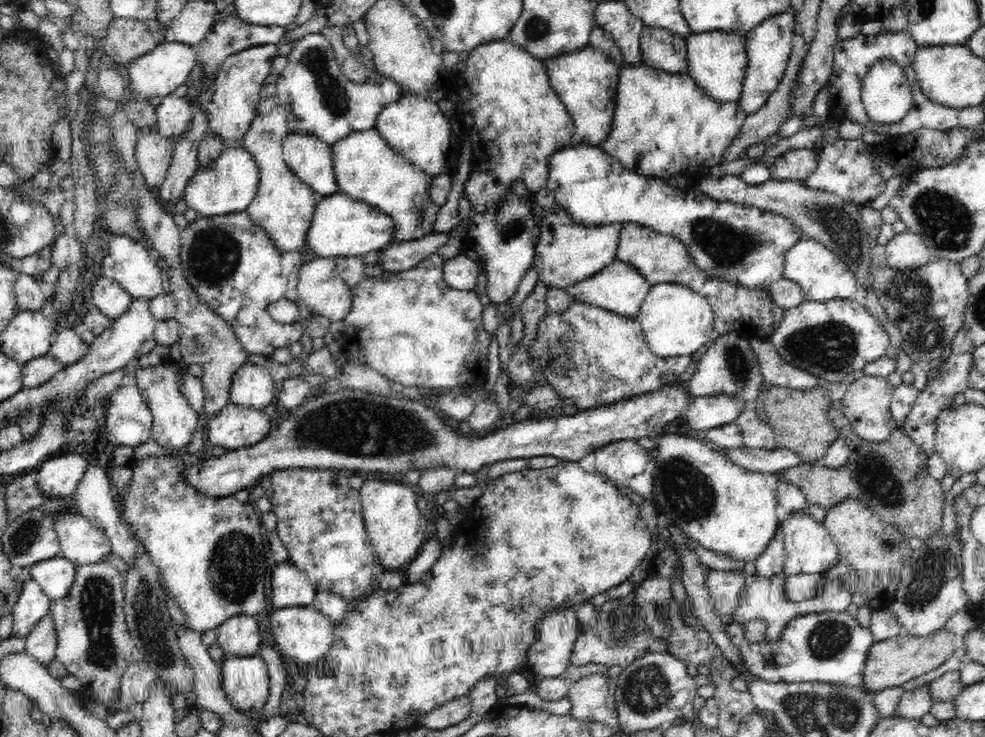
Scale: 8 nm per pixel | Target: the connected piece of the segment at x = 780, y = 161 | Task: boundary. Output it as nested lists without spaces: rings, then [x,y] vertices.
[[[792,149],[784,152],[781,157],[768,161],[768,167],[774,180],[804,181],[816,170],[818,160],[819,153],[816,150]]]

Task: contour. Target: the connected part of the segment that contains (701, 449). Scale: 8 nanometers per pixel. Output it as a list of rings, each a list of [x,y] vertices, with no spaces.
[[[690,435],[655,438],[658,455],[654,494],[657,514],[664,514],[688,538],[734,560],[756,560],[778,530],[776,474],[748,472],[727,456]]]

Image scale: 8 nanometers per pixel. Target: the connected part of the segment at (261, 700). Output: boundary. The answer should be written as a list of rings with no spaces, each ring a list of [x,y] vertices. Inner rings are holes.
[[[225,656],[221,662],[224,692],[234,708],[256,713],[270,696],[270,675],[266,661],[254,656]]]

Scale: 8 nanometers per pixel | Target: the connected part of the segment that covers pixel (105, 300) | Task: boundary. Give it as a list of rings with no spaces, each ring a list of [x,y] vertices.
[[[101,275],[94,282],[92,292],[92,301],[110,320],[118,320],[129,310],[132,296],[114,279]]]

